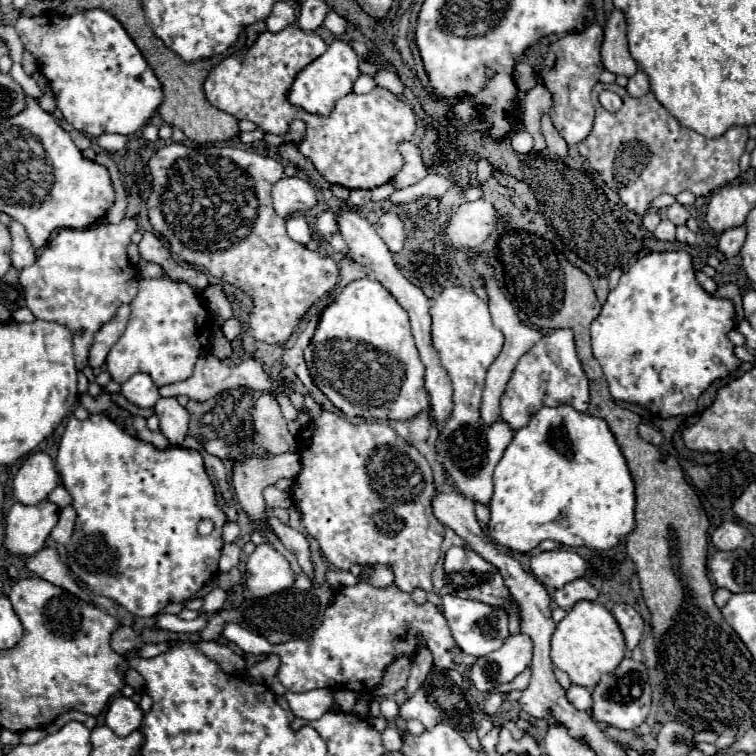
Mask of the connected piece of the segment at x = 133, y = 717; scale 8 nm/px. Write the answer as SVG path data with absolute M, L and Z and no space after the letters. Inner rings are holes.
M116 696L106 712L106 726L110 726L118 736L128 736L134 730L140 730L142 720L142 708L126 696Z

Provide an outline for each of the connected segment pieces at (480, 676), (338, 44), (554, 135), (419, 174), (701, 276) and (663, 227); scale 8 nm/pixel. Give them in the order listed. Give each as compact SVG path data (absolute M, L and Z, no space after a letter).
M528 634L510 636L500 650L478 658L470 668L470 680L480 692L490 692L494 684L504 684L522 674L532 662L534 642Z
M334 40L328 50L316 58L312 64L308 64L308 68L300 70L294 84L292 84L292 92L288 94L288 100L292 100L292 104L312 112L312 114L320 114L326 116L332 112L334 102L346 94L352 92L352 84L358 80L360 76L360 56L354 52L354 48L350 46L348 40Z
M542 116L540 120L540 128L542 128L542 136L546 138L548 142L548 150L560 158L566 158L568 156L568 144L560 138L560 134L554 130L552 126L552 120L550 116Z
M400 142L398 152L402 154L404 164L402 170L392 178L392 184L396 188L416 184L427 175L427 168L422 162L422 156L412 142Z
M698 270L698 272L696 272L696 280L698 280L698 282L700 282L700 286L702 286L706 292L710 292L710 294L714 294L714 292L718 290L718 282L716 282L714 278L706 276L702 270Z
M662 220L662 222L656 226L654 236L656 236L658 240L668 240L668 242L672 242L674 236L676 236L676 226L674 226L670 220Z

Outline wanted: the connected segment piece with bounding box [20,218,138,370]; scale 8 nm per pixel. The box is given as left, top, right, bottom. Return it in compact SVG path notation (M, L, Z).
M124 218L120 224L96 224L86 230L64 228L50 240L40 258L20 272L20 284L32 314L70 328L78 370L84 368L92 338L100 326L114 316L120 304L132 302L136 296L138 278L126 254L130 236L136 230L134 218Z

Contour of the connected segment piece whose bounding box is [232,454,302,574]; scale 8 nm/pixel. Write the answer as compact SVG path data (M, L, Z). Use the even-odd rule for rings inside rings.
M264 454L264 456L254 456L254 458L248 458L248 462L246 464L242 464L242 466L234 466L232 468L234 470L234 476L232 476L232 488L236 490L236 500L240 502L240 506L242 506L242 510L248 514L248 518L252 520L252 524L268 538L268 542L280 552L280 554L284 554L286 558L288 558L288 562L292 564L292 570L296 572L296 574L300 574L302 572L302 568L300 568L300 564L298 564L298 560L296 560L296 556L292 556L292 552L288 552L286 548L284 548L284 544L280 542L280 538L272 532L272 528L266 524L266 502L264 502L264 498L262 498L262 490L268 486L268 484L274 484L274 482L278 482L280 478L296 478L298 476L298 472L300 472L300 456L298 454L284 454L284 456L268 456L268 454Z

